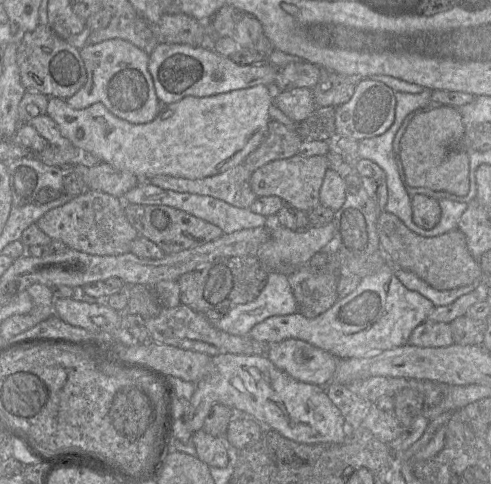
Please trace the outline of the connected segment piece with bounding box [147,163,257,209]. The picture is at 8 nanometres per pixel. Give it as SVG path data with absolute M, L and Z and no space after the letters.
M241 163L224 172L201 179L156 175L147 181L162 189L211 196L232 206L249 209L257 198L249 184L251 173Z

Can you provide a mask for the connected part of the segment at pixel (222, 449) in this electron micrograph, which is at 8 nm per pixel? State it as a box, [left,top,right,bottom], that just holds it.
[193,429,230,468]

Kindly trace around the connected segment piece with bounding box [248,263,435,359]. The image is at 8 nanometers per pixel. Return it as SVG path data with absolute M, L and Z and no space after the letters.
M386 263L377 272L361 278L350 294L339 298L319 316L307 318L298 311L272 316L256 324L248 337L269 344L300 339L338 359L362 358L408 344L413 330L427 319L434 308L430 300L408 290L396 277L393 265Z

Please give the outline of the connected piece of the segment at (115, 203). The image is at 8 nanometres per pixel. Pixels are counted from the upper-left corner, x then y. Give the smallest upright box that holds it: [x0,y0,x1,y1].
[35,190,139,256]

